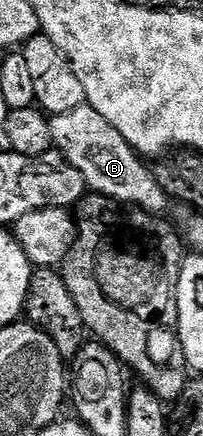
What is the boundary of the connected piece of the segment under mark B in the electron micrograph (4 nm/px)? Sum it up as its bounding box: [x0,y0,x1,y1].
[49,104,171,213]

